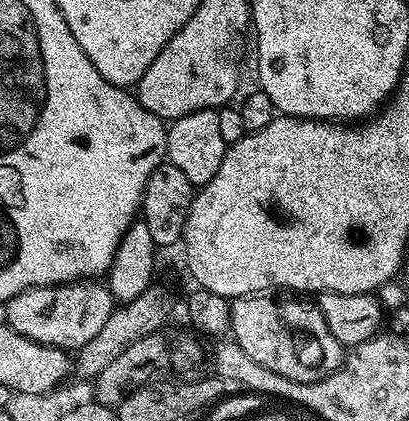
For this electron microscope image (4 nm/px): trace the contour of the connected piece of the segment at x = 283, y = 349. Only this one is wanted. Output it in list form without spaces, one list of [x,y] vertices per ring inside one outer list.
[[[261,293],[231,300],[230,335],[242,353],[246,353],[250,361],[258,361],[258,365],[299,383],[313,383],[338,370],[346,349],[336,340],[334,333],[330,333],[319,306],[312,305],[309,311],[304,307],[279,307],[268,298],[272,297]]]

